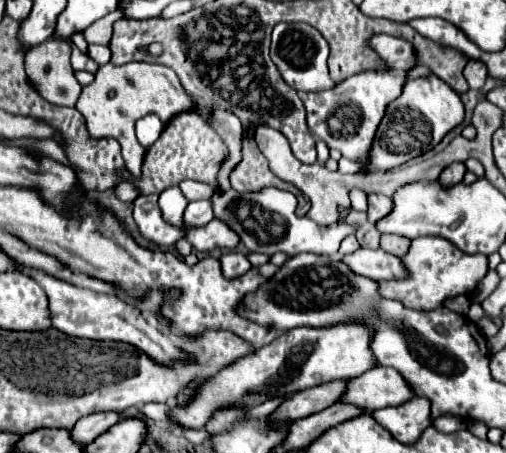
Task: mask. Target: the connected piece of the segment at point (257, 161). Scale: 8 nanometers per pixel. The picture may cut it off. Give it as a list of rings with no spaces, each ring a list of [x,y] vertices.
[[[249,134],[243,136],[241,162],[231,170],[229,182],[231,182],[231,188],[240,194],[257,192],[265,187],[289,190],[299,202],[296,209],[297,216],[305,216],[310,209],[309,200],[306,201],[306,197],[301,190],[297,189],[297,186],[293,186],[291,182],[283,182],[271,172],[267,158],[261,154],[261,150]]]

